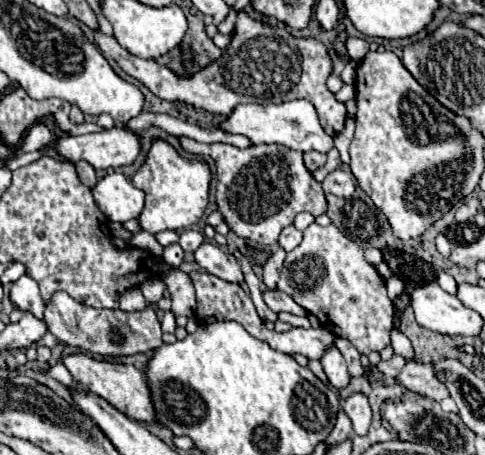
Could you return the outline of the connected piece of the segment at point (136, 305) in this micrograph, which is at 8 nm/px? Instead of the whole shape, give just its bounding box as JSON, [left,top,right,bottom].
[120,288,148,312]

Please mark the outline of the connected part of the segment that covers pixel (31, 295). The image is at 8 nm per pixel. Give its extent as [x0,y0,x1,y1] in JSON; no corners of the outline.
[10,276,44,320]

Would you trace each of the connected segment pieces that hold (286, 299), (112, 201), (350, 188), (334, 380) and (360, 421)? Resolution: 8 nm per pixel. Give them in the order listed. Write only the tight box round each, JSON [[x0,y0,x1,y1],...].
[[264,290,308,316],[92,172,144,222],[322,170,354,198],[322,348,350,388],[342,394,372,436]]

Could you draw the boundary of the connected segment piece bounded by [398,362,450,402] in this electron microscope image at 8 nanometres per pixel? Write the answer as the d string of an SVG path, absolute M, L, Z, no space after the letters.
M406 362L398 376L398 384L406 386L412 392L430 396L434 400L444 400L448 398L448 388L444 382L436 378L436 372L432 370L432 364L422 364L422 362Z

